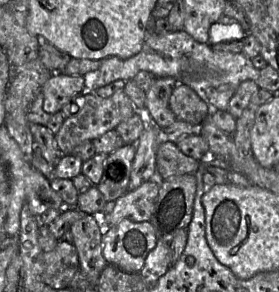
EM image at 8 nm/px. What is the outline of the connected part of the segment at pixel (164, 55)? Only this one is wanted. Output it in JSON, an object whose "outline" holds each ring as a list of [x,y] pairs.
{"outline":[[[148,26],[139,53],[127,59],[108,57],[102,60],[95,88],[116,80],[132,80],[140,71],[151,72],[156,77],[172,77],[193,89],[212,110],[221,111],[227,111],[230,99],[243,81],[256,82],[260,75],[252,59],[242,53],[214,50],[212,45],[197,42],[184,30],[156,34]]]}

